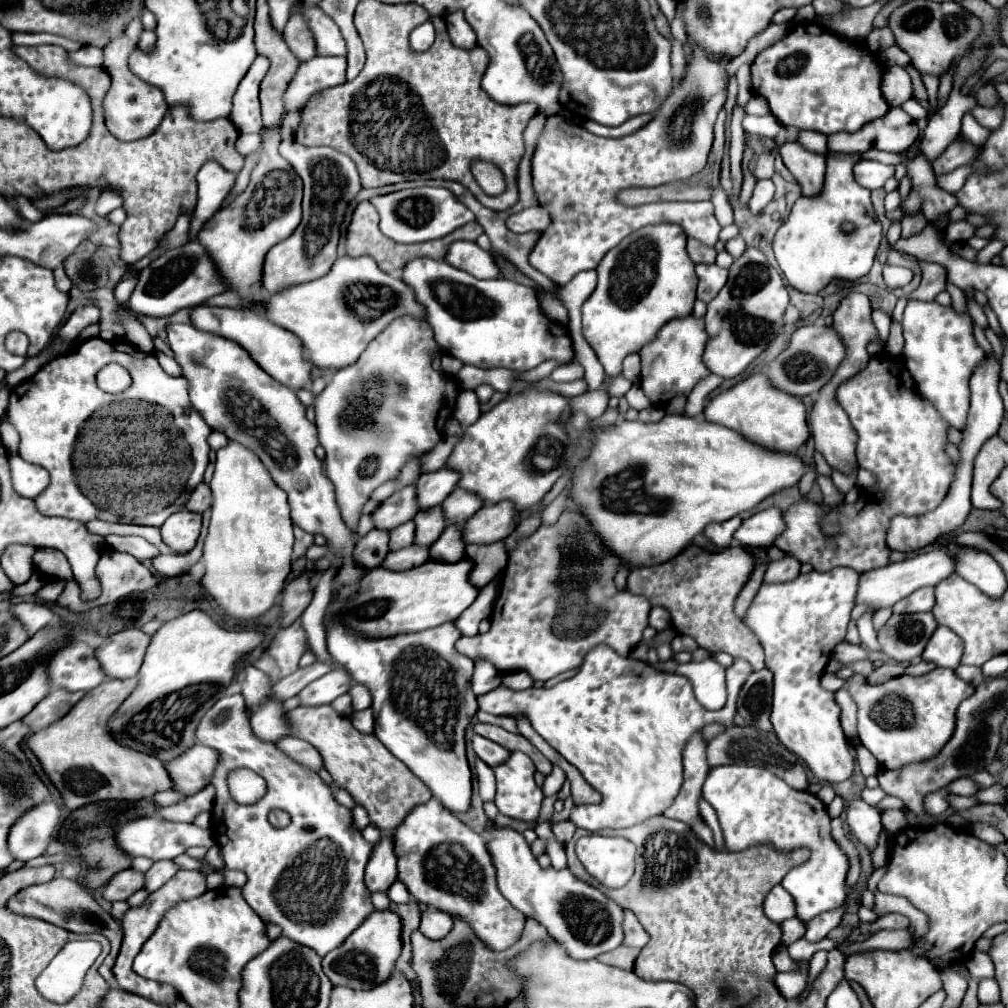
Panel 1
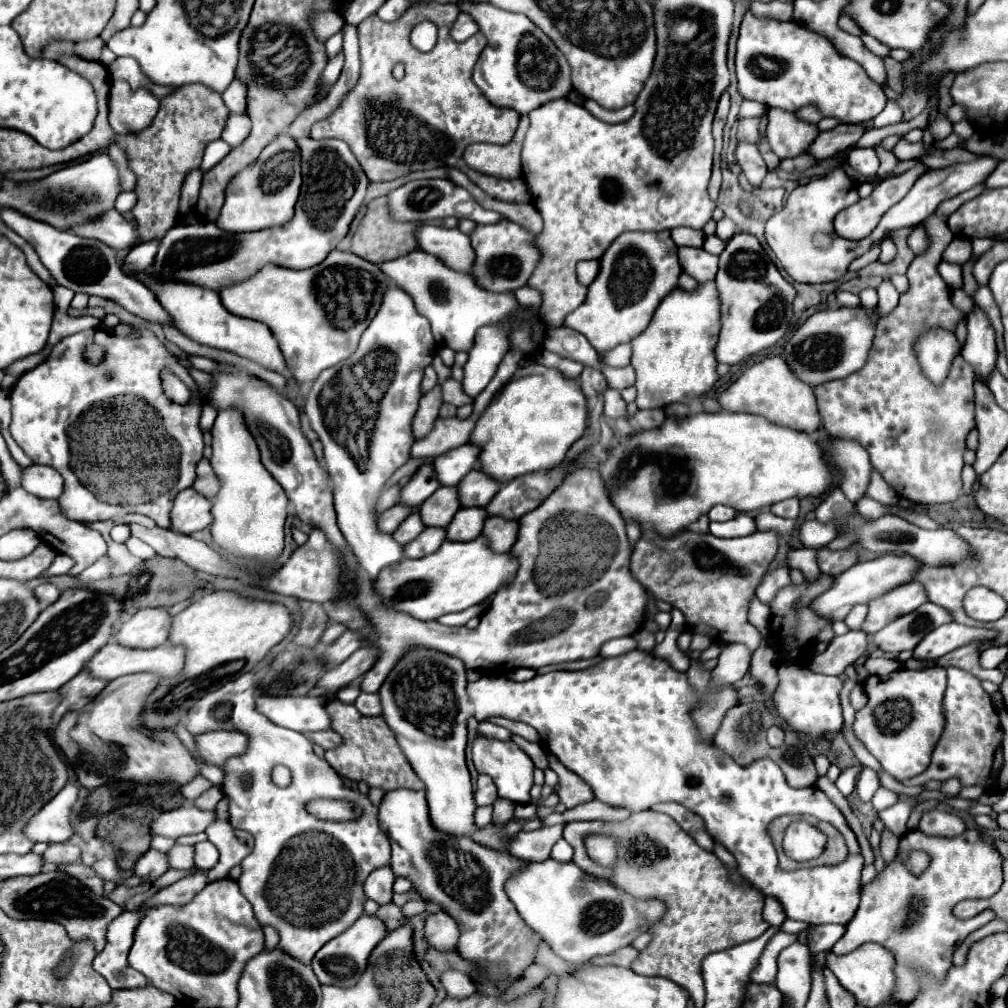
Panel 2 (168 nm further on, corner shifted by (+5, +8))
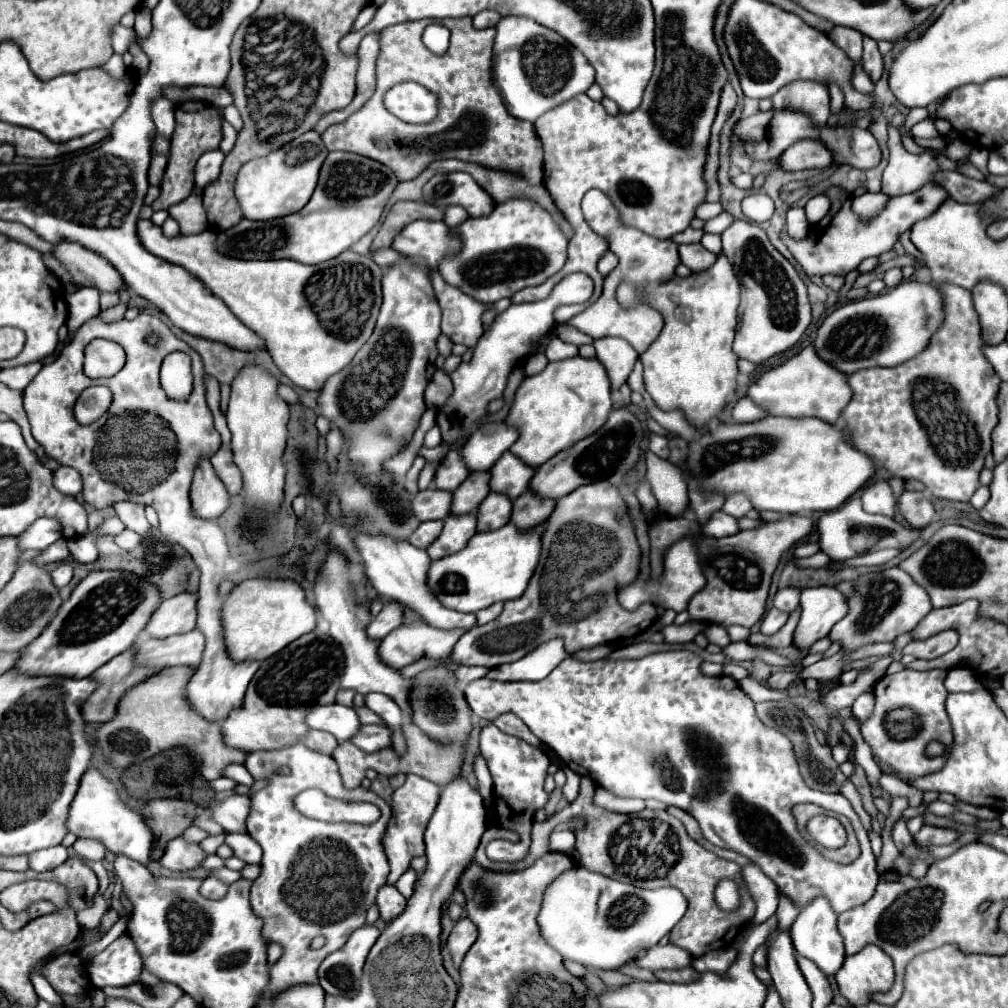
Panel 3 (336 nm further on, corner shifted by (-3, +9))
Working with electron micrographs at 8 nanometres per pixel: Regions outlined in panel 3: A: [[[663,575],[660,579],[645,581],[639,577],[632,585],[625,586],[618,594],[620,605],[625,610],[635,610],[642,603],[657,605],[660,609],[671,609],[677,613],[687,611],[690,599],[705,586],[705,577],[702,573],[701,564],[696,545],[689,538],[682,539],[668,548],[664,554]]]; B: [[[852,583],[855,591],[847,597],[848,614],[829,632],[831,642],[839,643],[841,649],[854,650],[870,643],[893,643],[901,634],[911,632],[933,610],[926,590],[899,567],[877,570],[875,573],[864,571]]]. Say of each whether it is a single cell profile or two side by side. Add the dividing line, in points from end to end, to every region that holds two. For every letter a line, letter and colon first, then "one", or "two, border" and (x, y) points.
A: one
B: one

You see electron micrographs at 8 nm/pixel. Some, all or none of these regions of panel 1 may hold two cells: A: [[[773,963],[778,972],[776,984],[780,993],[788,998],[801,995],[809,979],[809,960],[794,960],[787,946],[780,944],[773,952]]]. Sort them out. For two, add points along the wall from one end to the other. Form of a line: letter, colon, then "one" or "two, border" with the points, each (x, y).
A: two, border (795, 960), (794, 962), (797, 965), (795, 969), (778, 972)

